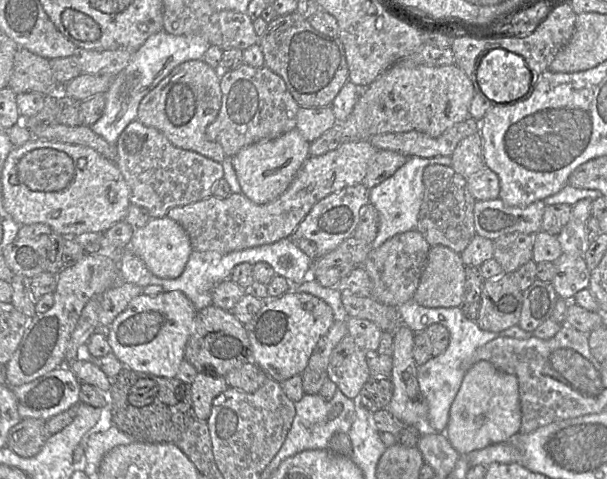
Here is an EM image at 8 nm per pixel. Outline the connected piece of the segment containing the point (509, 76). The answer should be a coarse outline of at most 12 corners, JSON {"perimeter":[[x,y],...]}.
{"perimeter":[[488,51],[477,82],[492,102],[522,98],[531,87],[524,58]]}

